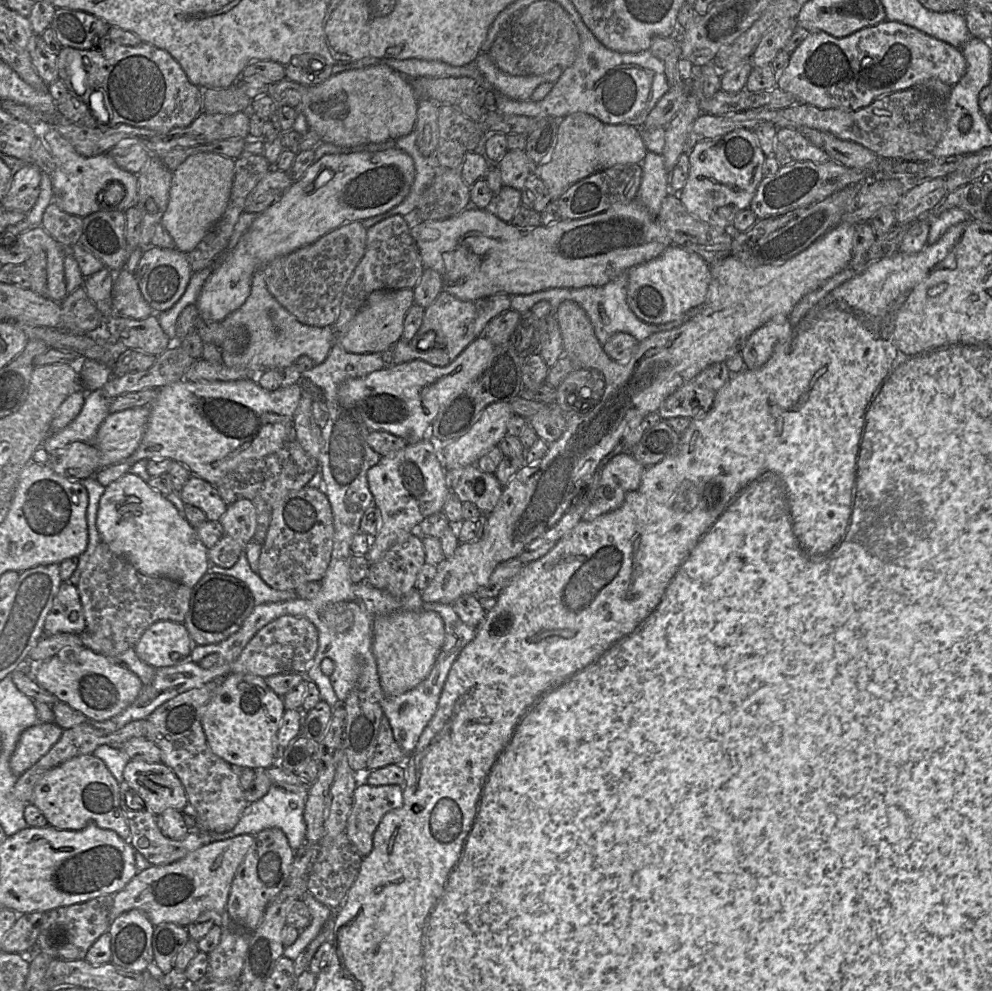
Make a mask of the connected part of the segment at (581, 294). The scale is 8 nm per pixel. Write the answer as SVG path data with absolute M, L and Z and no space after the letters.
M629 270L623 272L603 286L586 286L582 288L552 288L529 294L514 295L511 297L511 308L522 314L531 310L535 303L541 300L546 300L551 304L553 311L556 311L563 301L572 300L578 303L586 311L594 328L595 335L602 345L604 345L613 334L620 332L631 334L640 343L654 333L667 331L682 326L700 313L703 309L703 304L701 304L695 308L692 308L683 316L674 321L665 324L647 323L638 318L628 305L627 289L629 284L629 274Z

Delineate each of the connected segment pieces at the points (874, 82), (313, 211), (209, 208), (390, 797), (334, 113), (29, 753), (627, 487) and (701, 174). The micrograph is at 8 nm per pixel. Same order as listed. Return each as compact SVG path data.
M886 20L842 38L833 37L824 31L809 32L803 42L791 53L789 64L778 77L776 87L794 95L798 103L822 109L856 111L869 106L884 95L919 87L931 78L937 78L953 86L964 76L966 68L966 59L961 49L908 25Z
M397 147L377 152L324 155L307 169L300 180L293 182L277 202L258 214L225 261L208 277L195 303L200 317L216 322L224 320L249 297L253 275L257 269L263 269L274 259L314 243L343 224L363 221L389 211L408 196L414 178L413 159Z
M202 152L188 157L172 172L169 204L160 223L183 253L192 251L226 210L234 179L235 159Z
M366 782L357 785L346 833L361 856L372 851L373 836L382 818L402 805L402 786L371 786Z
M386 65L332 74L324 82L309 86L299 110L322 142L355 147L396 140L411 133L416 124L418 101L409 80Z
M38 722L24 730L10 758L12 772L21 776L32 768L60 740L63 731L55 722Z
M628 451L613 457L602 471L594 498L585 510L582 520L592 521L619 508L625 495L639 488L645 470Z
M746 128L735 129L723 136L698 142L687 154L690 171L686 184L680 191L679 198L687 210L700 220L715 228L733 229L732 223L735 215L737 212L749 208L757 186L764 178L762 168L766 156L761 150L755 134Z

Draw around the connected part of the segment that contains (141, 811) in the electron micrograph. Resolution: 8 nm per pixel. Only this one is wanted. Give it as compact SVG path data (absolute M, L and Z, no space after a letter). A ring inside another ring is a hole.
M123 781L119 786L120 804L125 812L131 831L129 843L135 852L139 852L152 866L171 864L182 859L190 852L212 842L210 834L214 832L206 832L204 830L191 830L181 840L173 840L164 836L157 825L157 816L146 808L146 804L141 796L126 781Z

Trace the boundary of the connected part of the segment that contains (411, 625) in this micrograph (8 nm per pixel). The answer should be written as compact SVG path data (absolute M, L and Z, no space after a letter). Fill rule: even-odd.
M399 611L380 615L373 624L372 652L381 687L387 696L412 690L430 674L445 641L445 626L435 611Z

